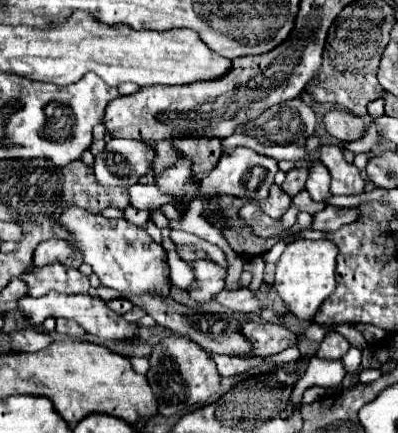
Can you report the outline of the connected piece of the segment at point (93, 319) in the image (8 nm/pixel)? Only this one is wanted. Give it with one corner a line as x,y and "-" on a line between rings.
51,291
39,299
25,295
23,299
19,299
19,311
23,313
25,321
31,327
43,325
43,321
47,317
55,317
55,319
63,317
63,319
75,319
87,333
97,335
97,337
105,337
105,339
129,339
137,331
137,325
127,323
119,313
113,313
101,299
95,299
87,293
83,293
83,295
59,295
59,293

